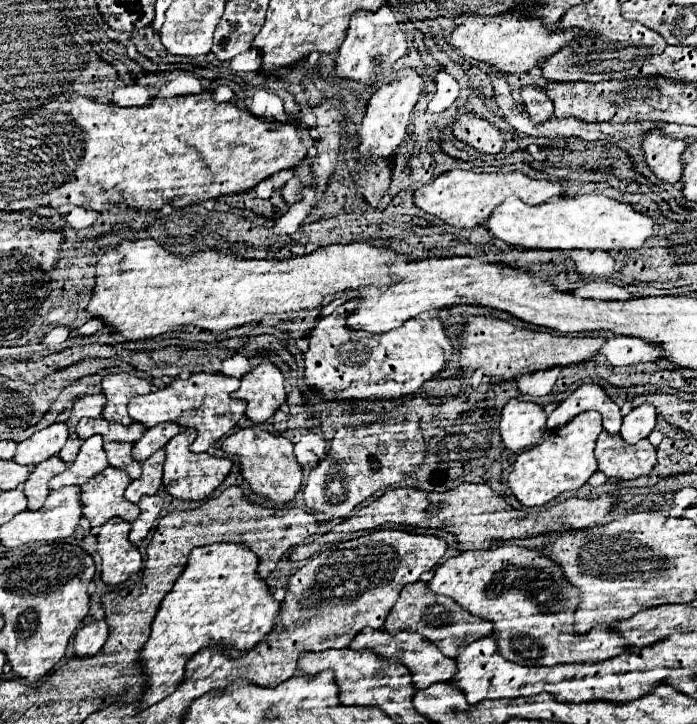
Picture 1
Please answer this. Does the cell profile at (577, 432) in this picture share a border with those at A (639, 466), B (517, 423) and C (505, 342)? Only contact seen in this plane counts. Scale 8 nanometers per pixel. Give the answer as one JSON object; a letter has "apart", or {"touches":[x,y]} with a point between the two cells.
{"A":{"touches":[594,449]},"B":{"touches":[535,445]},"C":"apart"}

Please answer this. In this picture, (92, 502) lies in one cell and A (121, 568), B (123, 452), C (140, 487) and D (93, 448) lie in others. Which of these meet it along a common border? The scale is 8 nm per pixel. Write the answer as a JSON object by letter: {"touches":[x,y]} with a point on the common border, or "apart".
{"A":{"touches":[116,516]},"B":{"touches":[123,470]},"C":{"touches":[125,497]},"D":{"touches":[95,475]}}

